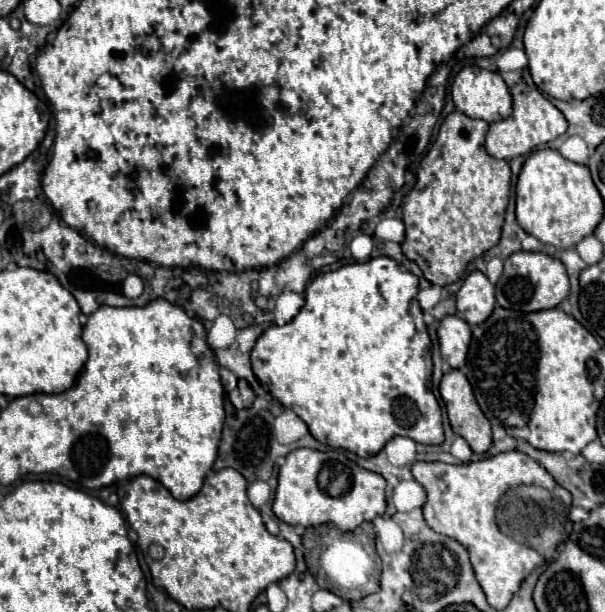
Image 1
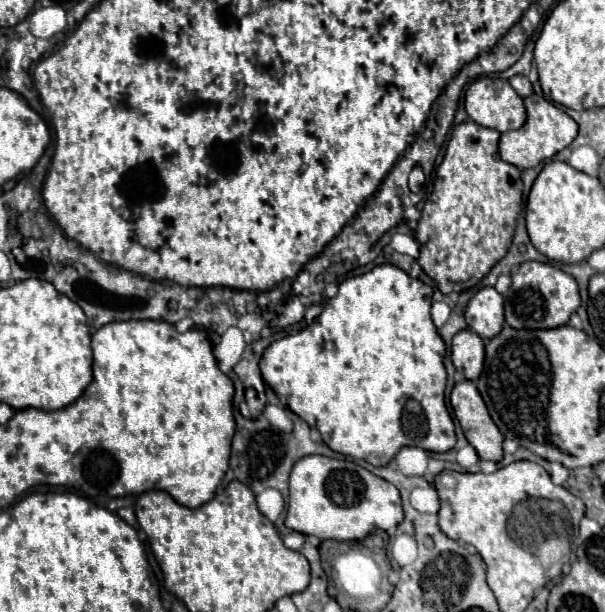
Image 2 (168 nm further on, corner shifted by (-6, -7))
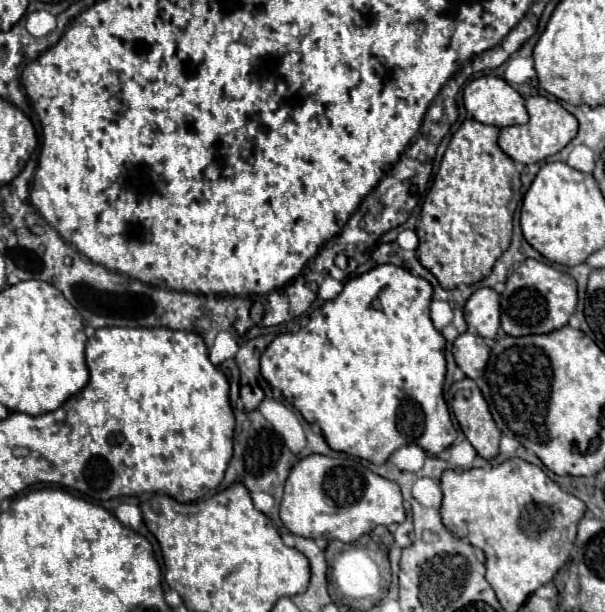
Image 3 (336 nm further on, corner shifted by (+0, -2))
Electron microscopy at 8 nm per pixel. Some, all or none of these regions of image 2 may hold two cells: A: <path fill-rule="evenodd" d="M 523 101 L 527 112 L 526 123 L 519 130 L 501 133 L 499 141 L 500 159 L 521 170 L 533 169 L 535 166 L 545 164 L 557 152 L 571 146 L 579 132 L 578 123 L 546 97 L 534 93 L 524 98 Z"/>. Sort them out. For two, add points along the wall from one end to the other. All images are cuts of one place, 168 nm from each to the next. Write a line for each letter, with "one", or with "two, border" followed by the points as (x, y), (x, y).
A: one

